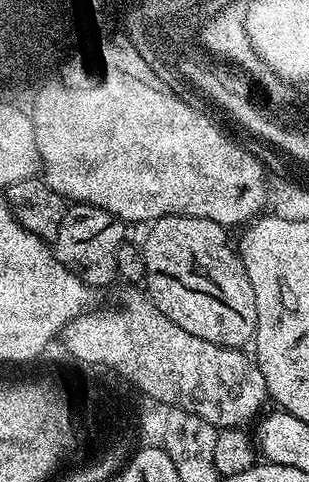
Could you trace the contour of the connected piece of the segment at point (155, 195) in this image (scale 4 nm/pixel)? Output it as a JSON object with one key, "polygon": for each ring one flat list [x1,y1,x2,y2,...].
{"polygon":[[81,71,81,83,73,83,73,79,69,79,69,83,61,83,61,87,49,87,49,91,41,91,41,99,31,99,31,109,33,109,33,111,31,110,31,122,37,142,39,163,43,168,43,182,51,189,55,189,55,193,62,195,66,201,90,203,99,209,107,209,107,213,111,213,126,225,132,225,132,223,149,225,168,215,203,217,220,223,226,229,233,229,236,223,245,225,256,220,266,210,266,208,264,209,265,171,261,168,260,161,251,152,244,151,235,140,228,139,217,128,218,124,213,119,205,123,210,116,206,115,201,119,201,116,206,113,204,110,193,115,193,110,189,111,189,108,193,106,192,102,188,102,186,107,181,107,185,99,177,103,180,98,180,94,174,94,173,91,162,89,160,86,149,91,149,87,141,87,141,83,133,83,133,79,125,79,125,75,109,75,109,79,105,79,105,83,101,83,101,79,89,79,89,75,85,75,85,71]]}

